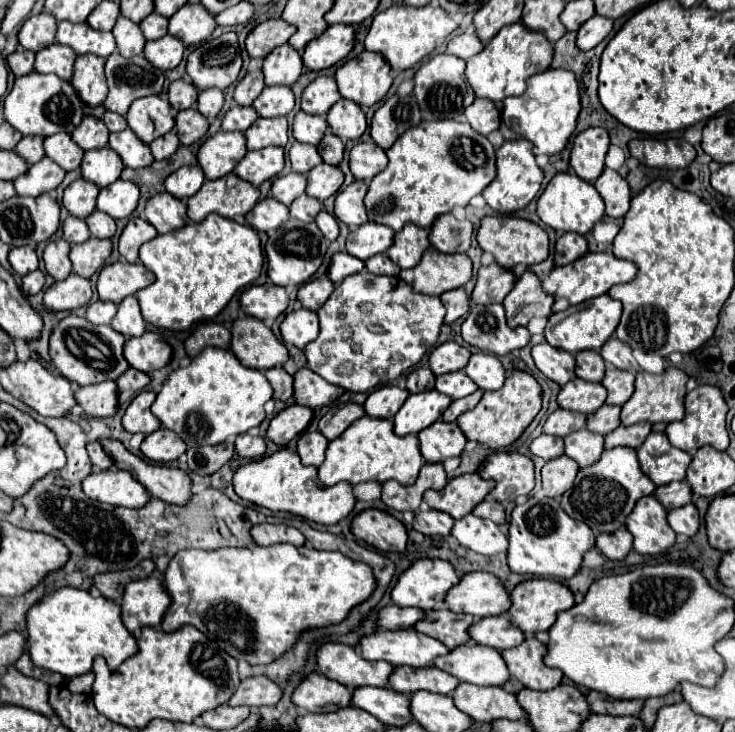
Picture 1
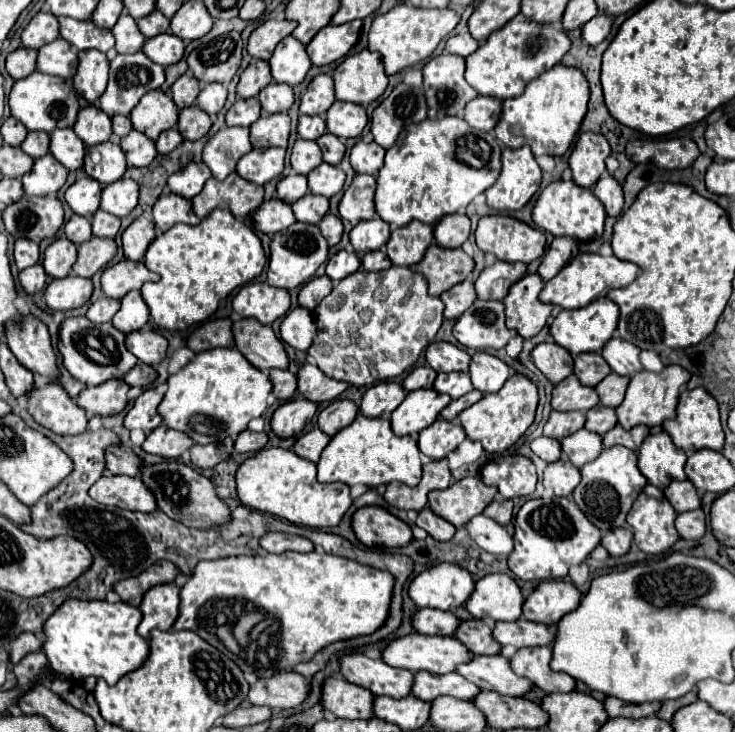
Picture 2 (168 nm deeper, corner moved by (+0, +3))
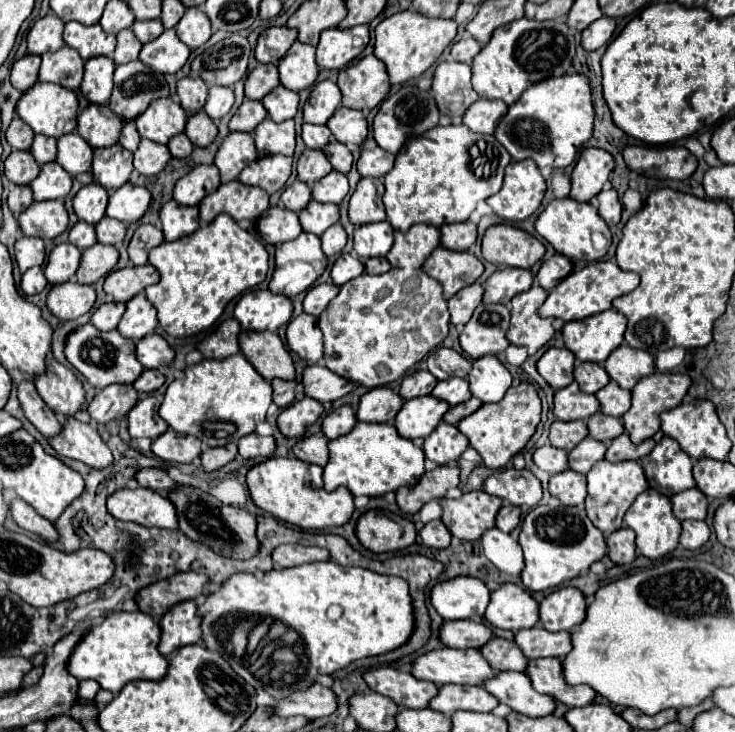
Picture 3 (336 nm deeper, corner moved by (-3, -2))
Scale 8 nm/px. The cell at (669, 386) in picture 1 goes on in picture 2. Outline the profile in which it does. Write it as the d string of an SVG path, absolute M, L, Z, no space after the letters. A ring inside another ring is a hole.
M666 366L662 372L648 372L648 370L642 370L638 374L634 374L630 378L630 384L628 384L628 390L626 390L626 398L624 402L616 408L616 414L618 414L618 424L624 428L624 430L632 430L634 426L638 424L644 424L644 426L656 426L656 424L662 424L664 420L668 418L676 418L676 404L678 404L678 394L680 394L680 388L690 380L690 372L684 370L682 366Z

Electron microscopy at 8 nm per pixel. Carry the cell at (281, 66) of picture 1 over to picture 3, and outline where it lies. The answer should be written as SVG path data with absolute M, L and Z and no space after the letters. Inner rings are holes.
M295 41L285 57L279 61L279 75L281 85L291 91L301 91L315 83L317 79L317 63L315 63L315 49L313 45L305 45Z

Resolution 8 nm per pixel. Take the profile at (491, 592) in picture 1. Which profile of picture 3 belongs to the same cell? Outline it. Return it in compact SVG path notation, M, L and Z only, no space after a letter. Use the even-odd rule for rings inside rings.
M503 583L495 591L491 591L491 601L485 611L485 619L493 627L501 629L529 629L539 621L539 605L519 585Z

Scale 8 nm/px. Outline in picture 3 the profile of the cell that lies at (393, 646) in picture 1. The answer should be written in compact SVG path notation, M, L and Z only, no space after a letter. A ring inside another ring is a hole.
M441 647L441 649L433 649L429 653L419 655L417 659L413 659L411 663L411 673L417 679L425 679L425 681L433 681L435 685L445 685L445 683L457 683L457 685L481 685L485 679L489 679L489 675L493 675L495 671L489 667L489 663L483 659L483 655L477 649L451 649L451 647Z

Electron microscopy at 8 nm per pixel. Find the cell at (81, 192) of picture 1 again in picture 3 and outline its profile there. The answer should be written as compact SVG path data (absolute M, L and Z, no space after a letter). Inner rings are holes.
M89 183L79 189L79 193L73 199L73 209L77 217L85 223L99 223L99 219L105 215L107 207L107 191L99 183Z

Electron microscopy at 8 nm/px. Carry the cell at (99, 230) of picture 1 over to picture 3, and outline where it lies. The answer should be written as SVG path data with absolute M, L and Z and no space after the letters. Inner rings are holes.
M103 217L97 225L95 225L95 231L97 231L97 241L99 243L109 243L109 245L121 245L123 237L125 237L125 223L117 221L117 219L111 219L111 217Z

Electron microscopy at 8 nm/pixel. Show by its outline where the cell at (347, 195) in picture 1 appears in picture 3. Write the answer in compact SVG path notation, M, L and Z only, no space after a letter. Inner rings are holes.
M361 179L349 199L349 221L359 227L385 219L381 179Z

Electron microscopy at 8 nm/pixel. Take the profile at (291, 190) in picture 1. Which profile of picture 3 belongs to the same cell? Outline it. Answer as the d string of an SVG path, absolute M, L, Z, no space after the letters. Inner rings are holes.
M293 181L283 193L281 193L281 205L289 211L301 211L311 201L311 187L303 181Z

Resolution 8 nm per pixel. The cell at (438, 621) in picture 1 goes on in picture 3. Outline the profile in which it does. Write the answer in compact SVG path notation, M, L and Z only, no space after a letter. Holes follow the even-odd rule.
M493 637L479 651L495 671L525 671L527 667L527 659L513 641Z

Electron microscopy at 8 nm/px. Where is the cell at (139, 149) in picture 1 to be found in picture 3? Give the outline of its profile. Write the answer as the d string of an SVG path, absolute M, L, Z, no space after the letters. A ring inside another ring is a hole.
M141 139L139 147L135 151L133 165L141 175L151 177L151 175L157 175L159 171L163 171L169 159L171 159L171 153L169 153L167 145L159 145L149 139Z

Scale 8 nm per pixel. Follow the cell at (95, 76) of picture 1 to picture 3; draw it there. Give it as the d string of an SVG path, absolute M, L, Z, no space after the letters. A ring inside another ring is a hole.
M93 57L85 61L85 77L81 81L81 93L89 103L103 105L109 101L113 89L115 63L109 57Z

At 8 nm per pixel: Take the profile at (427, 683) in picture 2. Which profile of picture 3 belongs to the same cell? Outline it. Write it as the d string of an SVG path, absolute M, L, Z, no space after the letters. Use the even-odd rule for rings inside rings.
M481 685L477 687L439 687L435 699L429 701L433 711L453 715L453 711L479 711L489 713L497 707L497 699L489 695Z

